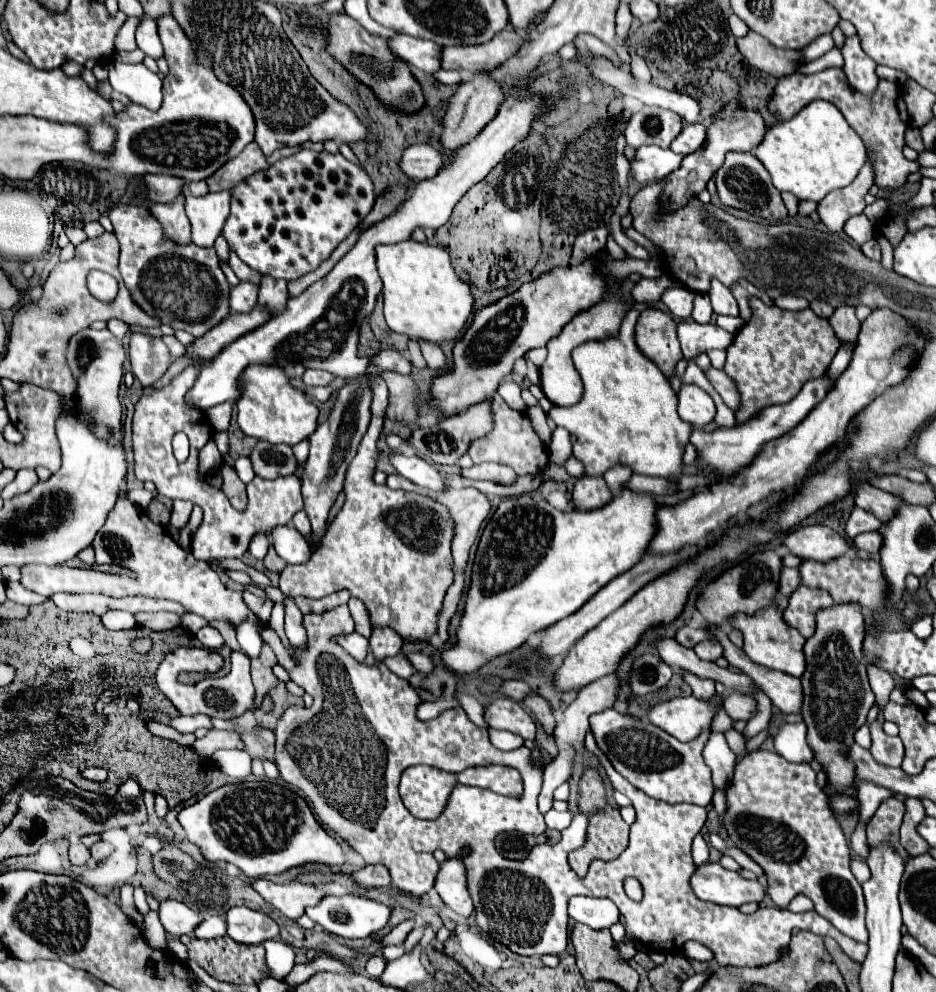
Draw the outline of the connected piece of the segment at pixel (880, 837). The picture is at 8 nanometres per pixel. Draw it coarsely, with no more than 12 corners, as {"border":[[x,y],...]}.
{"border":[[884,800],[868,824],[868,844],[890,842],[900,856],[910,856],[898,842],[904,804]]}

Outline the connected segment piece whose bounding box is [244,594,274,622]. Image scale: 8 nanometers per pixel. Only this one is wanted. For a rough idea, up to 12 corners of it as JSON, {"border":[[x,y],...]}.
{"border":[[244,594],[246,606],[266,622],[272,602]]}

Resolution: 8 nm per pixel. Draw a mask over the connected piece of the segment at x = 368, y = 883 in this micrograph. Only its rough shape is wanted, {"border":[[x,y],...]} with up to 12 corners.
{"border":[[370,866],[354,874],[358,884],[366,888],[390,886],[388,868]]}

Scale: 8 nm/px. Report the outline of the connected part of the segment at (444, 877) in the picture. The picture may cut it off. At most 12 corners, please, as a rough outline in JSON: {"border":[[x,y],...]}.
{"border":[[460,860],[442,862],[434,888],[468,918],[474,904]]}

